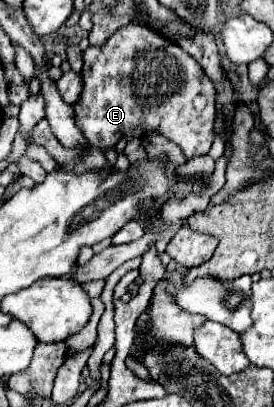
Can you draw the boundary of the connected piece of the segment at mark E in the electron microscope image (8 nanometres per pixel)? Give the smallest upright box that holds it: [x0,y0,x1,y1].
[73,20,215,158]

